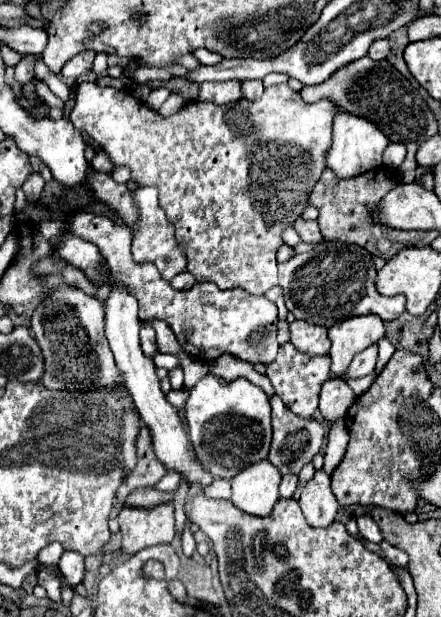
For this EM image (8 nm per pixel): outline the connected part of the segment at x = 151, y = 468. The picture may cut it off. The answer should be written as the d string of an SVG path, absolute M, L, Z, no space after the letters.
M142 426L138 434L138 464L124 480L120 492L134 492L136 488L154 488L166 472L168 468L164 468L164 464L160 464L156 460L156 454L152 452L152 434L148 432L148 426Z

